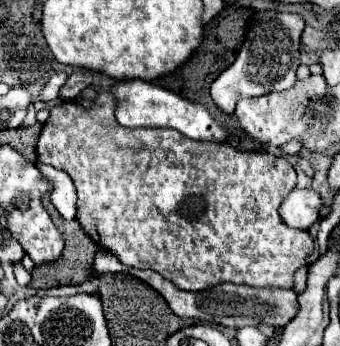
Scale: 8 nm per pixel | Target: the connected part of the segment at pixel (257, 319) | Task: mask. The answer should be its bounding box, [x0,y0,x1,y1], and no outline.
[94,253,300,327]

